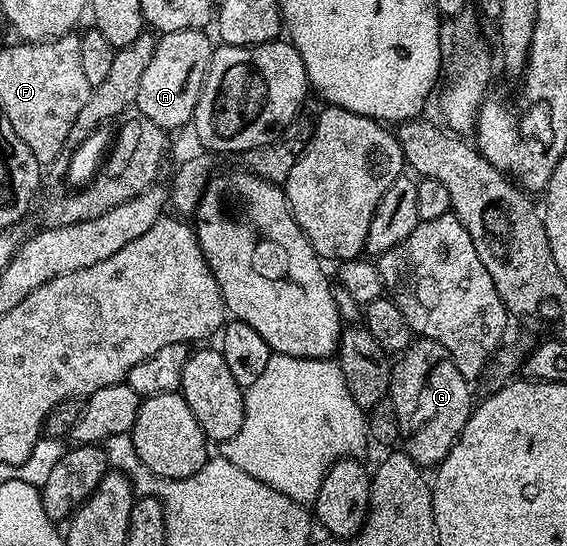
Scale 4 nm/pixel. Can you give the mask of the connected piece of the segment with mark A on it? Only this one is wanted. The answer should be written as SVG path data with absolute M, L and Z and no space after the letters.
M184 29L162 33L157 37L155 55L151 55L151 63L147 63L139 83L135 109L136 112L147 115L147 119L151 119L151 123L161 129L181 129L192 122L215 48L214 42L209 42L207 34L199 29Z

